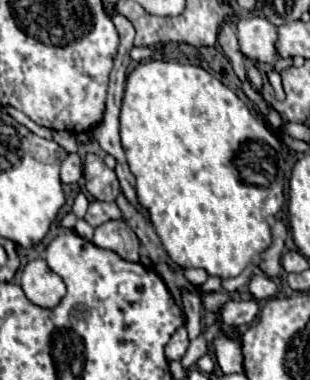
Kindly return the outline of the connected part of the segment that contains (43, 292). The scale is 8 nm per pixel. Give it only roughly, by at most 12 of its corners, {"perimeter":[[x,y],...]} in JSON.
{"perimeter":[[42,258],[26,264],[22,290],[30,302],[54,308],[66,286]]}

